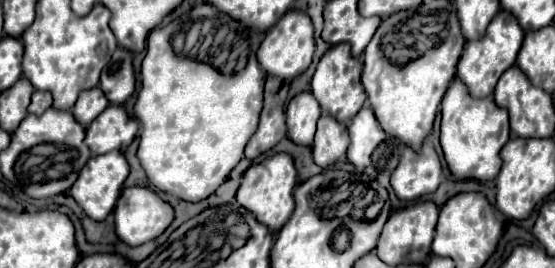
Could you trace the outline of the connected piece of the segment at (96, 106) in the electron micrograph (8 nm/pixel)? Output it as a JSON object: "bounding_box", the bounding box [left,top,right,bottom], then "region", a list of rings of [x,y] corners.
{"bounding_box":[71,87,109,127],"region":[[[99,87],[89,89],[89,91],[81,91],[79,99],[75,103],[75,107],[71,109],[71,113],[75,115],[75,119],[87,127],[97,115],[103,113],[103,109],[109,105],[107,97],[103,95],[103,91],[99,91]]]}

